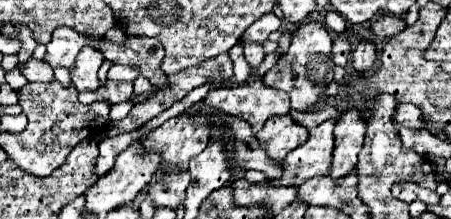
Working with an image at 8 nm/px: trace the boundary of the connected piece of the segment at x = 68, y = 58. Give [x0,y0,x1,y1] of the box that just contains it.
[45,28,101,70]

